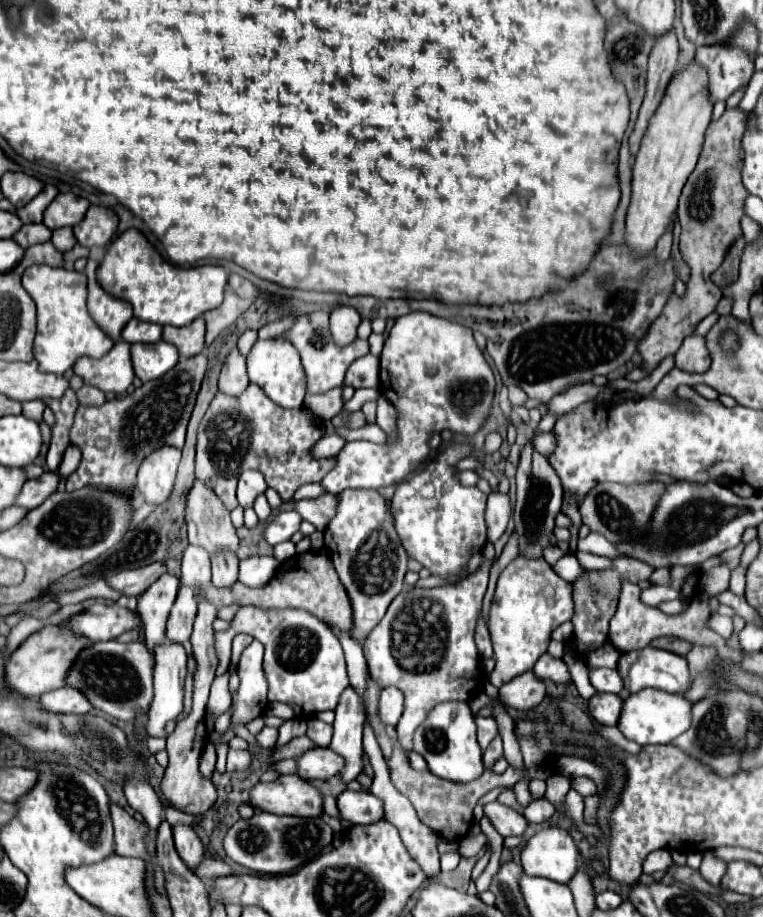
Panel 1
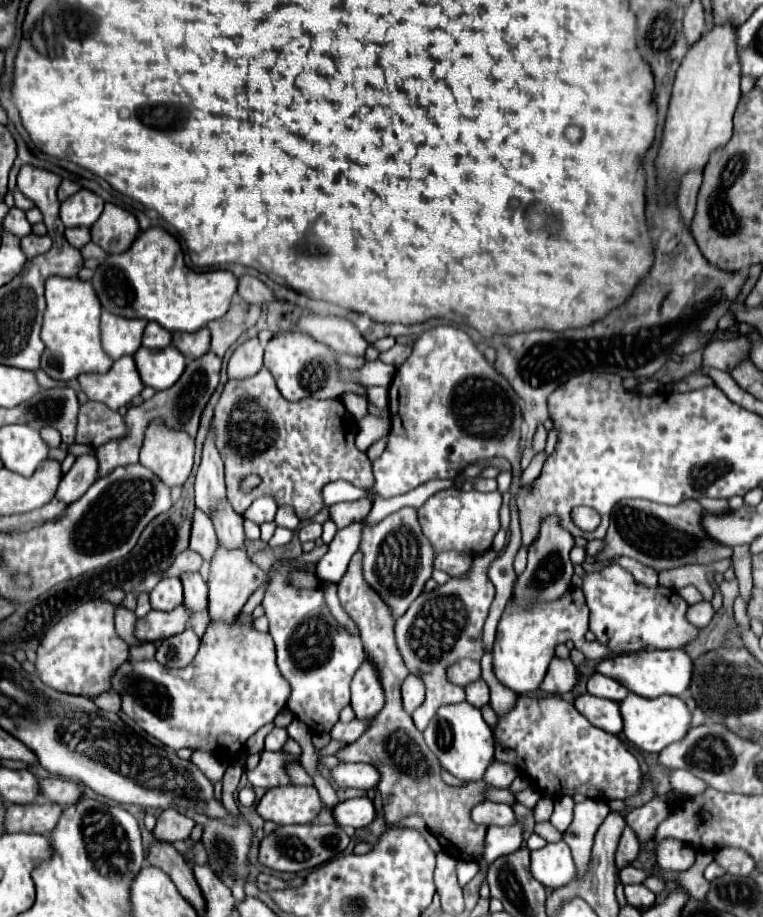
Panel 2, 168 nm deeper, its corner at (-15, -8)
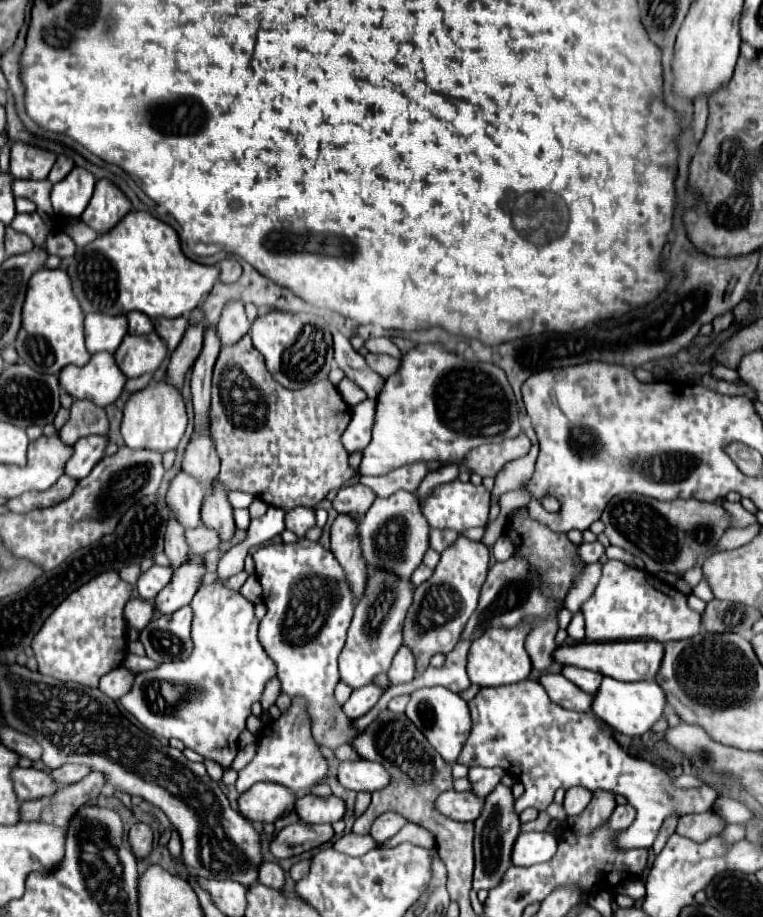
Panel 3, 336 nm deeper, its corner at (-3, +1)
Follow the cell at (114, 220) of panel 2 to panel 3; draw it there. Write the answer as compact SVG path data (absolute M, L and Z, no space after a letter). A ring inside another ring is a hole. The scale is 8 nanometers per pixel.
M99 180L95 184L95 192L89 206L81 214L81 220L91 226L97 234L105 234L113 230L121 222L121 218L129 214L129 210L129 198L109 180Z

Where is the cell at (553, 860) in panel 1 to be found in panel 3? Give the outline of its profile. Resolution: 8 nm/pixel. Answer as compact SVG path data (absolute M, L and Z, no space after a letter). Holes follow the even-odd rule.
M527 832L519 834L513 846L511 862L515 866L533 866L547 862L557 852L557 838L547 832Z

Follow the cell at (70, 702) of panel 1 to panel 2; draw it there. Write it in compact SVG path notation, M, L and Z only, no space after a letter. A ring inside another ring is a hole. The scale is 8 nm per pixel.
M113 689L95 697L93 701L95 701L95 705L99 705L99 709L107 709L107 711L115 711L115 713L121 709L121 697Z

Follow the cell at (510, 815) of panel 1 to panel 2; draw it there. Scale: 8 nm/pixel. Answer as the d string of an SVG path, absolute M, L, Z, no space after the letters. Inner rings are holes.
M483 801L483 803L473 807L471 819L473 819L473 823L487 825L487 827L491 827L491 825L511 825L511 823L515 823L515 813L513 813L511 805Z

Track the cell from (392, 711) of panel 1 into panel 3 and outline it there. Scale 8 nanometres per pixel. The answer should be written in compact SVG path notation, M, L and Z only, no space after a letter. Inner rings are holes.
M401 646L399 652L393 658L393 664L387 672L391 686L399 686L405 682L411 682L415 678L415 658L413 654L407 650L407 646Z

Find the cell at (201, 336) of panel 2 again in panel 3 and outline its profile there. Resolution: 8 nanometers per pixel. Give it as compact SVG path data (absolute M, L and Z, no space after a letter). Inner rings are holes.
M179 316L175 320L159 318L159 320L153 320L153 324L155 324L155 332L163 338L167 348L171 348L171 352L173 352L179 346L179 342L181 342L187 326L189 326L189 320L185 316Z

